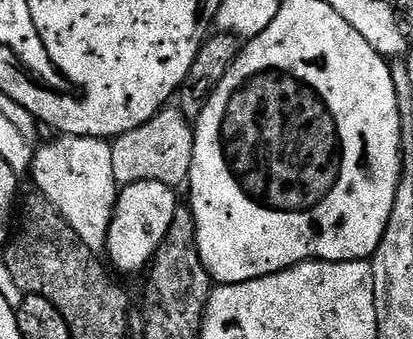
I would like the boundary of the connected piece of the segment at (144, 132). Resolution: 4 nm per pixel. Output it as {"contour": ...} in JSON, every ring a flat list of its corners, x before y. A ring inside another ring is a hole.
{"contour":[[167,107,146,125,117,136,111,149,117,184,125,187,140,180,154,180,171,187,181,186,187,180,190,161,193,160,194,135,195,130,187,116,181,114,179,108]]}

